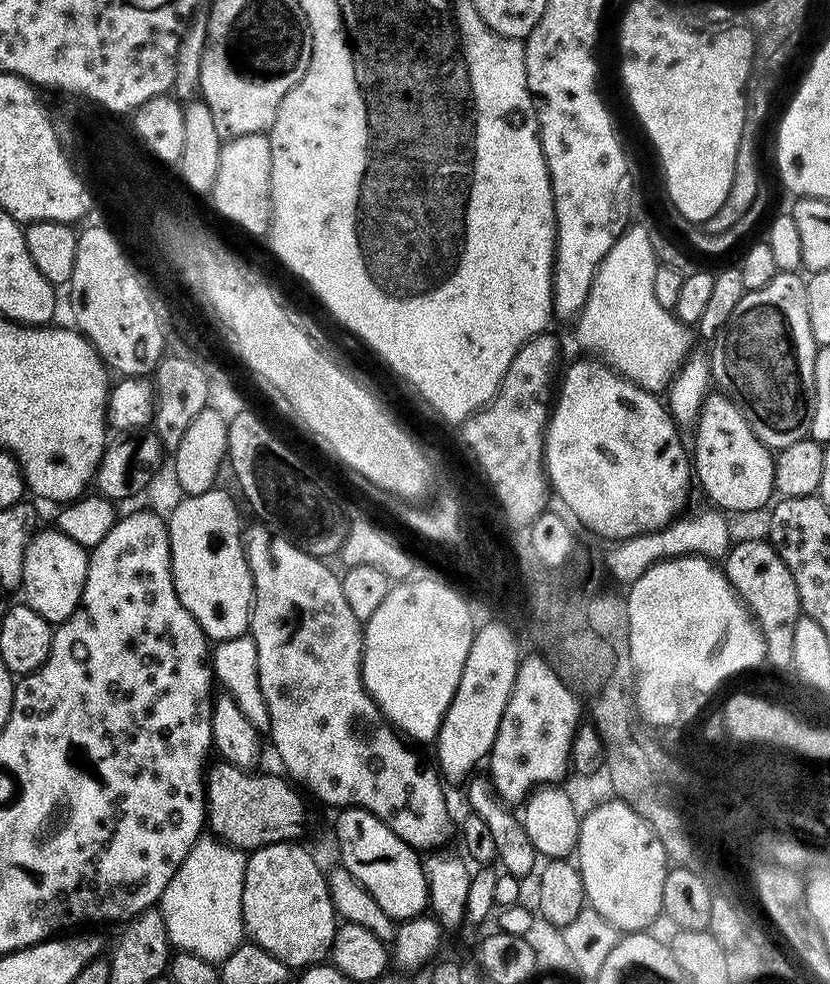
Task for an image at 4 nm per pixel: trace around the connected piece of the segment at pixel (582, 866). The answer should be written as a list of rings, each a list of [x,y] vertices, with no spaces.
[[[611,798],[582,817],[574,856],[584,883],[585,901],[621,933],[651,929],[651,924],[661,919],[662,886],[670,861],[652,827],[626,802]]]

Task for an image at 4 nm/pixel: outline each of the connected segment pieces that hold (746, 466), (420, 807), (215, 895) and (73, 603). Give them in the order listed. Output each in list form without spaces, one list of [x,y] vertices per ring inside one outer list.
[[[705,395],[694,431],[696,449],[690,452],[694,461],[694,476],[697,481],[700,479],[705,494],[717,504],[713,504],[717,509],[725,513],[756,512],[773,499],[776,465],[773,453],[754,435],[740,409],[727,395]]]
[[[252,522],[249,528],[247,525],[242,539],[244,541],[244,553],[248,559],[250,574],[252,575],[252,622],[250,635],[258,650],[258,686],[262,686],[262,698],[266,698],[272,744],[276,747],[276,752],[280,755],[281,762],[284,763],[285,770],[283,769],[283,771],[293,781],[301,780],[322,803],[333,804],[336,810],[364,808],[370,814],[377,816],[379,820],[384,820],[386,826],[390,826],[390,830],[394,830],[394,834],[398,834],[398,838],[402,838],[402,842],[406,842],[412,848],[417,850],[425,850],[424,848],[432,848],[428,850],[443,849],[445,847],[444,843],[451,836],[454,836],[452,816],[448,813],[448,800],[444,797],[445,785],[442,783],[435,767],[423,768],[420,765],[420,760],[416,757],[415,750],[407,748],[407,746],[412,746],[409,746],[405,737],[384,719],[384,713],[380,711],[380,707],[366,690],[364,675],[360,672],[360,664],[364,660],[364,630],[361,620],[354,618],[354,610],[350,610],[350,605],[346,603],[346,594],[342,594],[341,577],[339,575],[335,576],[324,565],[327,563],[321,557],[306,554],[298,546],[291,544],[285,536],[276,535],[263,522]]]
[[[212,834],[201,835],[190,850],[190,854],[186,854],[182,866],[178,866],[174,878],[170,878],[170,886],[166,886],[158,901],[158,906],[167,920],[168,939],[173,949],[189,952],[214,965],[219,965],[226,958],[230,958],[230,954],[234,954],[234,950],[238,950],[240,944],[245,943],[242,886],[247,865],[248,856],[245,849],[226,844]]]
[[[49,526],[45,532],[38,533],[37,536],[35,533],[29,539],[22,566],[23,599],[54,626],[59,626],[68,620],[80,604],[82,590],[86,586],[88,553],[89,549],[74,542],[74,538],[62,534],[52,526]]]

